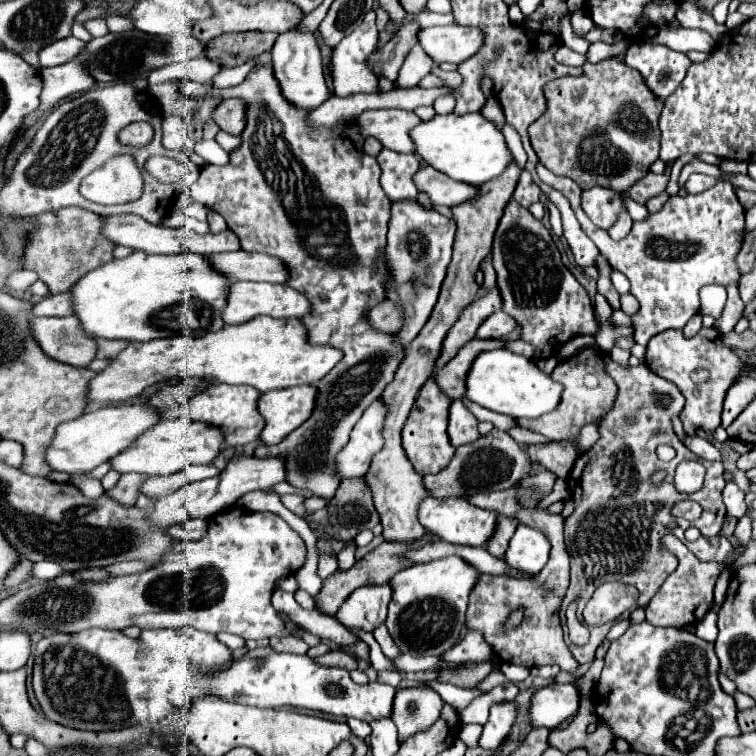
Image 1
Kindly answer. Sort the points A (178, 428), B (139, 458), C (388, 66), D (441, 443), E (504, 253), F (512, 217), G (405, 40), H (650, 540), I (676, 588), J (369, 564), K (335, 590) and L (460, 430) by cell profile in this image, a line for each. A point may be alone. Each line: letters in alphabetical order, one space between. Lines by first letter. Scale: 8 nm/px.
A B
C G
D
E F
H
I
J K
L

